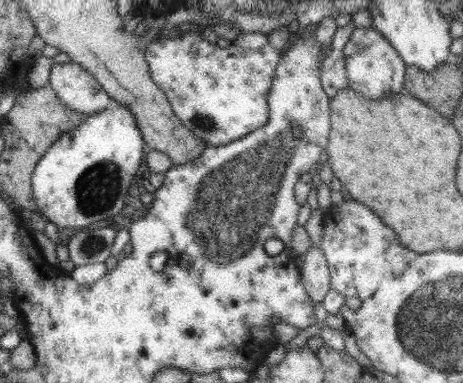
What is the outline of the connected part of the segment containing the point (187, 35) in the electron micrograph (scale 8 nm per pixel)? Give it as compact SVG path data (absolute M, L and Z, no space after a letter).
M183 32L180 37L157 38L146 47L145 59L150 66L151 79L163 90L173 114L195 137L205 141L207 146L225 145L249 135L267 123L270 113L268 95L281 54L269 41L260 49L243 49L234 43L221 48L195 32Z

